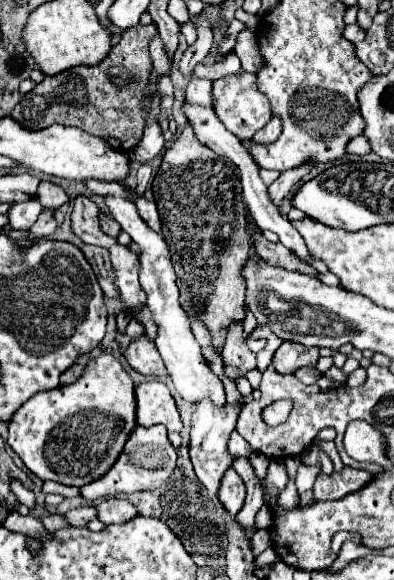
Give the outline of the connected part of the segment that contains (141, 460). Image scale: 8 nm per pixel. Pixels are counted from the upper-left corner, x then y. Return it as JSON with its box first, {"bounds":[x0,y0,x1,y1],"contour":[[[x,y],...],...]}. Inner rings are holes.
{"bounds":[81,424,177,502],"contour":[[[159,424],[151,426],[151,428],[137,426],[131,432],[131,438],[127,438],[127,446],[123,446],[123,454],[119,454],[119,462],[115,462],[115,466],[111,466],[111,470],[107,474],[103,474],[103,478],[83,486],[81,496],[85,500],[93,502],[97,498],[115,496],[119,492],[131,494],[131,492],[139,492],[139,490],[153,490],[171,476],[171,472],[175,468],[175,460],[177,460],[177,452],[169,444],[167,430],[163,426],[159,426]]]}

